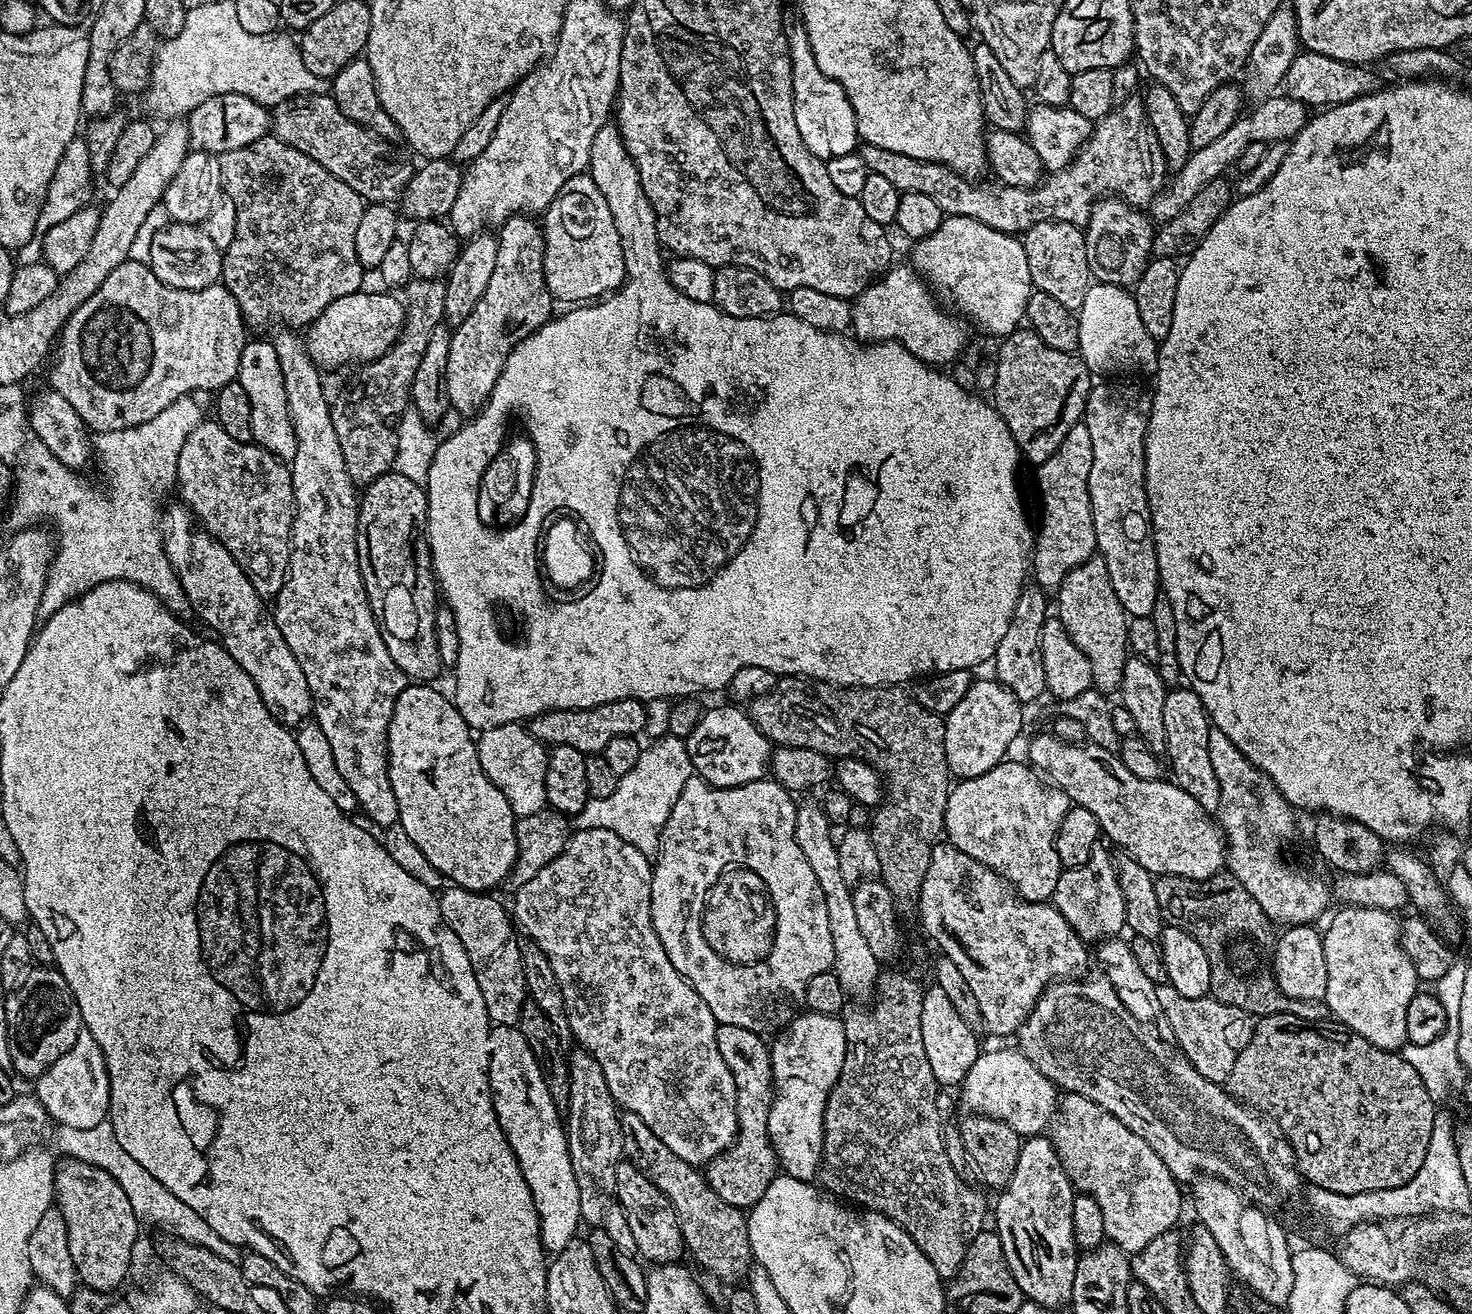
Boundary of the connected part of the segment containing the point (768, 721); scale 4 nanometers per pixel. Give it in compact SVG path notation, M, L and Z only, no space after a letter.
M807 676L779 677L769 692L751 701L750 715L758 730L762 730L773 745L818 750L829 758L857 756L859 760L876 767L886 785L886 795L875 809L870 825L874 850L878 850L879 879L883 880L890 894L894 894L897 905L915 905L926 878L926 866L930 866L932 847L944 832L944 815L950 791L944 741L945 717L926 710L926 706L919 704L915 695L904 686L841 688L839 684L809 680Z

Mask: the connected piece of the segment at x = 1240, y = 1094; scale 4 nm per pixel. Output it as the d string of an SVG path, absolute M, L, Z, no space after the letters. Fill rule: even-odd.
M1289 1012L1259 1017L1252 1029L1250 1042L1246 1042L1242 1054L1238 1054L1238 1058L1234 1062L1234 1070L1230 1070L1230 1078L1226 1081L1228 1093L1241 1104L1246 1104L1257 1113L1263 1114L1275 1125L1279 1135L1287 1140L1292 1148L1292 1153L1296 1155L1295 1165L1301 1177L1307 1183L1309 1180L1312 1188L1330 1190L1334 1194L1366 1194L1370 1190L1390 1190L1410 1182L1410 1178L1414 1178L1414 1174L1418 1174L1418 1170L1422 1170L1422 1162L1426 1162L1430 1134L1434 1130L1434 1122L1438 1118L1437 1101L1430 1098L1426 1086L1422 1086L1422 1078L1418 1078L1414 1066L1410 1066L1410 1062L1406 1062L1406 1058L1399 1051L1382 1050L1378 1046L1374 1046L1374 1042L1366 1042L1366 1038L1362 1038L1362 1034L1354 1034L1343 1026L1320 1027L1324 1026L1303 1020Z

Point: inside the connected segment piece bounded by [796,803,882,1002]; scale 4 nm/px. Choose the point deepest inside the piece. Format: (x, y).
(855, 965)

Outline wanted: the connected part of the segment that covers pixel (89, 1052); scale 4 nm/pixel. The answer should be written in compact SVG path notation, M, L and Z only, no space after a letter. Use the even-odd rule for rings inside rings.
M86 1030L80 1031L74 1046L46 1070L46 1074L35 1077L34 1095L48 1111L51 1121L60 1128L77 1128L90 1130L94 1126L108 1120L110 1106L110 1078L106 1070L106 1058L102 1054L102 1046L94 1042L94 1034Z

